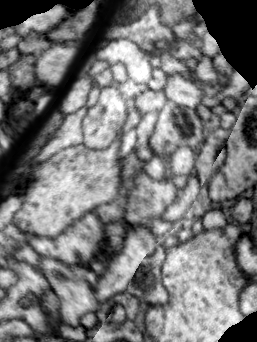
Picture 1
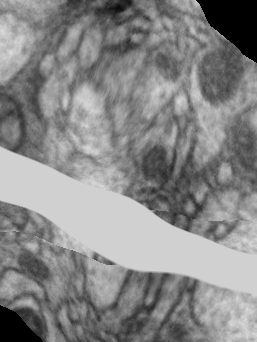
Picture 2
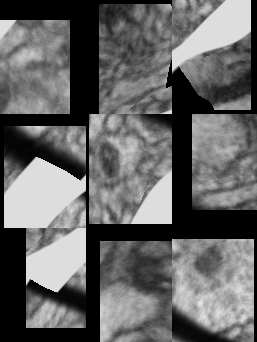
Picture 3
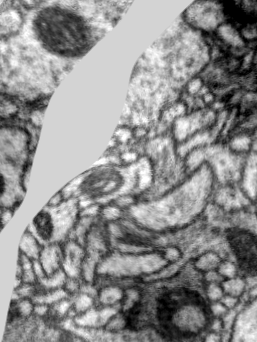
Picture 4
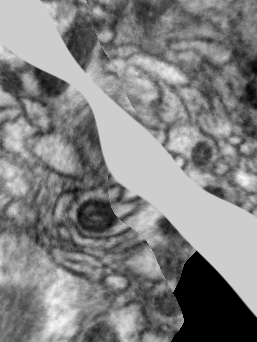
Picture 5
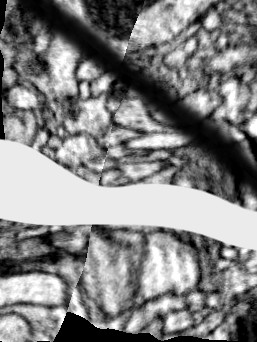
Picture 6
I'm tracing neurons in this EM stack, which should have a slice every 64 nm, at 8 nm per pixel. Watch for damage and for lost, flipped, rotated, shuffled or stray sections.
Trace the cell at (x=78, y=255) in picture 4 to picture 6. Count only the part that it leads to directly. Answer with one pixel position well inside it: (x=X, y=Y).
(x=122, y=135)

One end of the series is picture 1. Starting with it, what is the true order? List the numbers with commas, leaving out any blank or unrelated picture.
1, 2, 3, 4, 5, 6

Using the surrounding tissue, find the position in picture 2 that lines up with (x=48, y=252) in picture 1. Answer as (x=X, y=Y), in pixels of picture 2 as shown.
(x=112, y=320)

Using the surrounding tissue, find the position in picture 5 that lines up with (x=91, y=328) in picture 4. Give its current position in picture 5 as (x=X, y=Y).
(x=230, y=49)

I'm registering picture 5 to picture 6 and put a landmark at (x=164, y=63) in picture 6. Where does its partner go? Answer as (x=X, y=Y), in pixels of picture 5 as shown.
(x=39, y=215)

